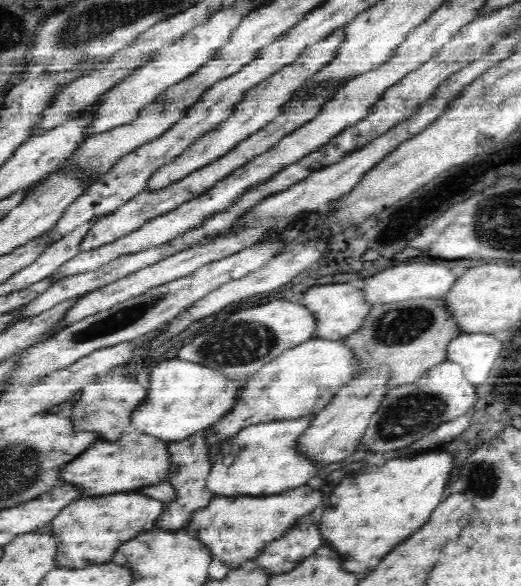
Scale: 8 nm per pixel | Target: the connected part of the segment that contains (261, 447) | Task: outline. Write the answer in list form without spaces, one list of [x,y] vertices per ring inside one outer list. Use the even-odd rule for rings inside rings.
[[[311,416],[243,428],[232,440],[221,444],[206,476],[208,492],[225,497],[263,497],[306,485],[310,477],[320,474],[321,467],[295,453],[295,442],[298,442],[299,434],[307,428],[310,420]]]

